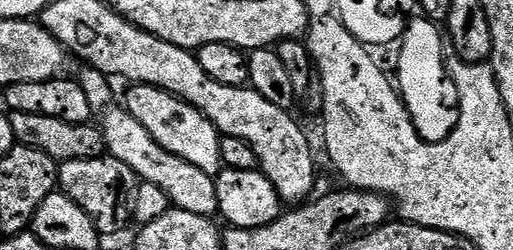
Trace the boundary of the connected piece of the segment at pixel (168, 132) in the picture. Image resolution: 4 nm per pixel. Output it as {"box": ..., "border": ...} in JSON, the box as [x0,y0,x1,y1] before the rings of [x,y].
{"box":[124,85,223,176],"border":[[[134,85],[129,88],[126,95],[124,109],[156,141],[156,145],[163,147],[168,153],[188,161],[188,165],[196,165],[196,169],[204,169],[204,173],[217,176],[223,170],[222,158],[220,157],[220,145],[218,144],[220,132],[218,128],[204,117],[192,105],[188,105],[183,99],[178,99],[172,93],[161,91],[155,87]]]}

